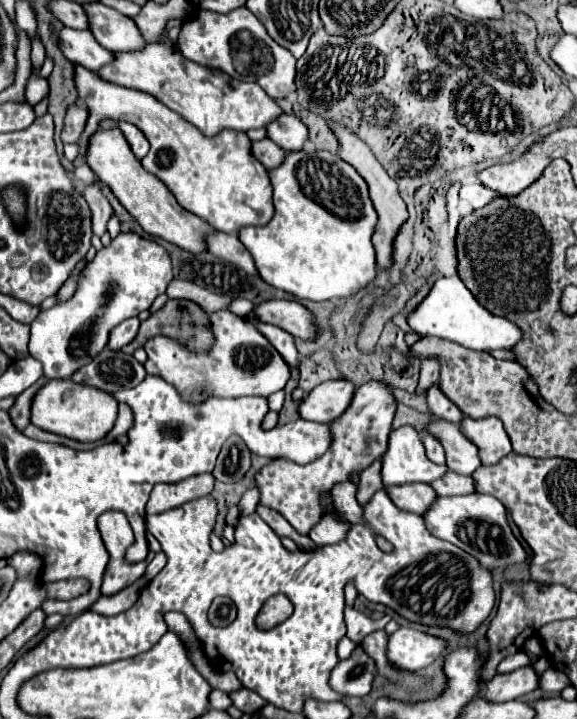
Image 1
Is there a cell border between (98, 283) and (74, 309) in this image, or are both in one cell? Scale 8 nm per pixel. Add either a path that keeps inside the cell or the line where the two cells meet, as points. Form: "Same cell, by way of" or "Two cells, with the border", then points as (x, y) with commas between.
Same cell, by way of (81, 311)

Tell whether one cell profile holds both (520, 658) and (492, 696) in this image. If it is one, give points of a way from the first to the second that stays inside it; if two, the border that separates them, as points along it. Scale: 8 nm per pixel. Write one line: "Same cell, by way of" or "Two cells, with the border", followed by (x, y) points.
Two cells, with the border (499, 672), (509, 673), (513, 670), (516, 670), (517, 668), (522, 668), (523, 666), (530, 665)

